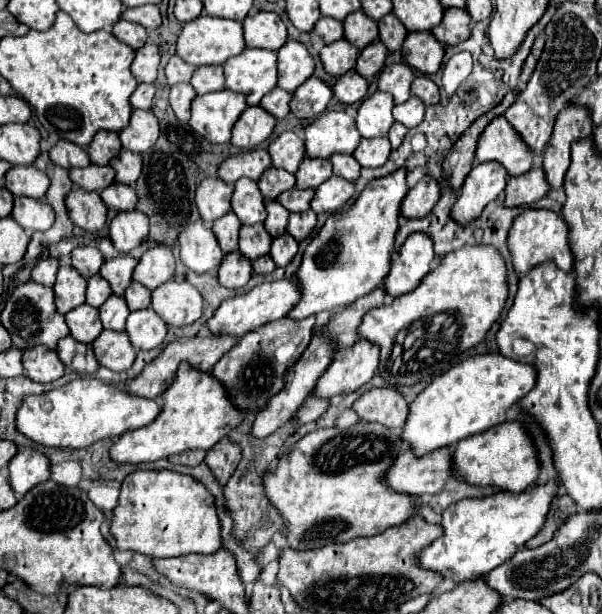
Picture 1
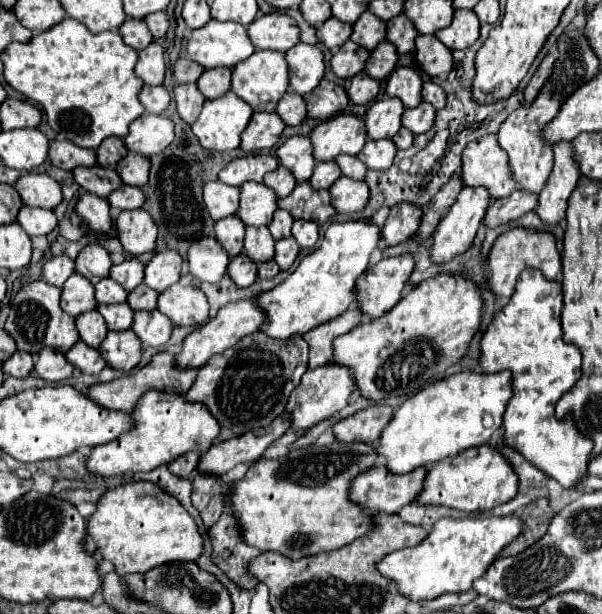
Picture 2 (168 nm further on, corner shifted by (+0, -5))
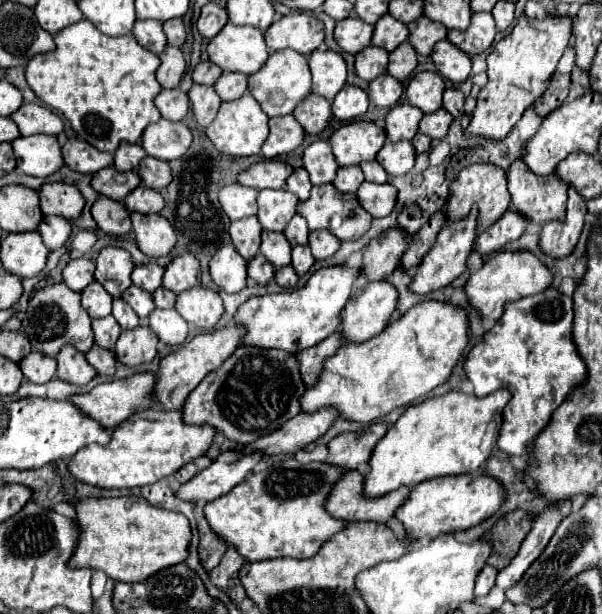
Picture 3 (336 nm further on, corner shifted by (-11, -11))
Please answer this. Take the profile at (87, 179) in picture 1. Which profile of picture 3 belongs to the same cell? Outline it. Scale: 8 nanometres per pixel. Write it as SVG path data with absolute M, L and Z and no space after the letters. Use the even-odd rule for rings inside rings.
M104 167L102 171L94 173L92 187L98 195L112 197L114 201L122 201L132 189L140 185L140 177L134 171L120 173L114 167Z

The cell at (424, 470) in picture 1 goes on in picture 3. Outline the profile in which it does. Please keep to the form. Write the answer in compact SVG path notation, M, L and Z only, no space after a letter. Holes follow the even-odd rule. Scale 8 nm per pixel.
M346 471L334 483L324 507L326 511L340 521L358 523L358 521L376 521L386 523L396 513L396 507L404 503L408 495L408 487L400 487L400 491L392 491L380 499L364 499L362 497L362 481L364 475L360 471Z

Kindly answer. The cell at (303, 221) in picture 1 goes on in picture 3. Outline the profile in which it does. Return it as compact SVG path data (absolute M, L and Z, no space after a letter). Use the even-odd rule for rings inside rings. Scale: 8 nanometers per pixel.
M310 231L310 249L318 261L328 259L340 249L340 241L328 231Z

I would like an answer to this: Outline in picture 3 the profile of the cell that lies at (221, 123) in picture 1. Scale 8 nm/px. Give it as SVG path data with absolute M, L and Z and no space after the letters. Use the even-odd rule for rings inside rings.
M246 91L246 95L242 95L240 99L224 101L220 105L220 111L218 111L214 123L206 131L218 151L224 151L224 153L236 155L236 157L258 155L258 153L242 153L242 151L260 151L262 149L264 139L268 137L268 115L264 115L264 111L256 103L256 99L252 99L252 95Z

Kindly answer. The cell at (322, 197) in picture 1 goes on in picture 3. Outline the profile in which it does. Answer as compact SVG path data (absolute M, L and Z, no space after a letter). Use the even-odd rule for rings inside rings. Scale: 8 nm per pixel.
M364 181L360 185L360 189L356 191L362 207L368 209L368 213L372 217L386 217L392 213L394 205L396 205L396 187L390 185L390 183L368 183Z

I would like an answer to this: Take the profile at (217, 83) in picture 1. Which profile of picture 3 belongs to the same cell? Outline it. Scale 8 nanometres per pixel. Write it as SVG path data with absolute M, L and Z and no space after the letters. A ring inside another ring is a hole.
M222 73L222 77L216 81L214 87L222 101L232 101L246 93L248 79L246 75L240 75L240 73Z

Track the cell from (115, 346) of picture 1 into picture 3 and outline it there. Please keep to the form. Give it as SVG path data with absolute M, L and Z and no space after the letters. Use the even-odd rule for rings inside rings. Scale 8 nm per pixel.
M140 325L136 329L122 331L116 343L116 357L128 367L150 363L158 353L158 335L148 327Z

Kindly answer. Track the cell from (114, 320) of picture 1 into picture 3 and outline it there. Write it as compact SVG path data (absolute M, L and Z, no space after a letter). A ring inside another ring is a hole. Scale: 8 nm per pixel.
M116 299L114 301L114 309L112 309L114 319L120 323L122 329L134 329L140 325L138 315L134 313L134 309L124 301L124 299Z

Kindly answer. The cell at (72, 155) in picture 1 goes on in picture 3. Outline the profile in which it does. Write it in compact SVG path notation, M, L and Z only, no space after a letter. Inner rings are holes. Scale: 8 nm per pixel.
M70 137L62 145L62 153L64 153L66 165L78 173L96 173L114 163L114 157L110 153L98 151L90 143L84 143L74 137Z

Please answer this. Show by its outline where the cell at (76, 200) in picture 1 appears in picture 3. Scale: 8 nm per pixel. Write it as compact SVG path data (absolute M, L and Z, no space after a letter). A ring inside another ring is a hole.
M98 197L98 201L92 205L92 217L98 223L98 229L106 235L126 237L132 229L128 209L120 201L108 197Z

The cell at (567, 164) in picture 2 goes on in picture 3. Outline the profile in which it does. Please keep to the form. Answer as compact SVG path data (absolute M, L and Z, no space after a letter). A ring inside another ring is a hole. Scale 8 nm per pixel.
M568 191L568 207L566 207L566 219L564 223L546 223L540 233L540 249L542 253L562 259L568 257L582 233L586 219L586 203L576 195L576 191Z

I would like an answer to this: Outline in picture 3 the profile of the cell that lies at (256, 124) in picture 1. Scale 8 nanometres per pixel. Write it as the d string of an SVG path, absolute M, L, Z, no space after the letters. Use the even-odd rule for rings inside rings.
M286 115L280 119L270 119L270 135L262 147L262 155L266 159L274 159L286 155L302 145L306 131L296 121L294 115Z

